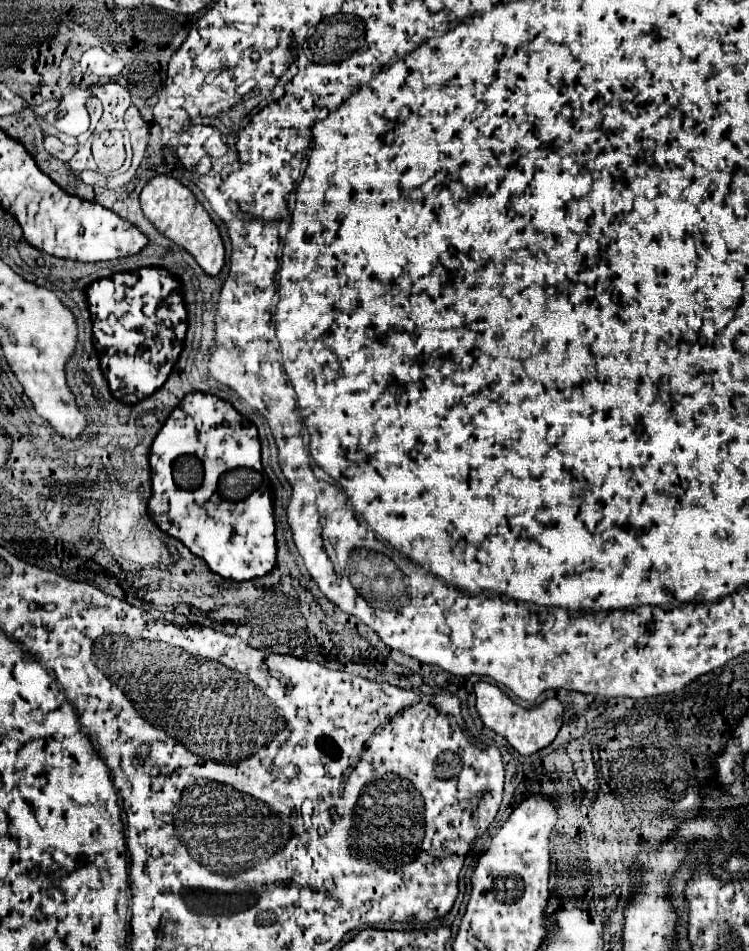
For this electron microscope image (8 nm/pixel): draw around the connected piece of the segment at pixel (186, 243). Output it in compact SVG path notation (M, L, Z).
M169 175L153 177L141 191L141 209L143 209L145 217L157 227L157 231L161 231L175 245L189 251L207 275L215 277L223 269L225 249L223 249L219 229L211 221L211 217L203 209L203 205L195 199L195 195L187 187L183 187L179 181L175 181Z

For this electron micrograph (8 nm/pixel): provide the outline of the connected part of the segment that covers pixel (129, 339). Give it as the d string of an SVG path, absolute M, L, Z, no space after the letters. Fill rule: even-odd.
M145 267L99 279L85 289L85 297L93 321L93 347L113 397L127 405L149 397L165 383L183 349L187 311L179 281L167 269Z

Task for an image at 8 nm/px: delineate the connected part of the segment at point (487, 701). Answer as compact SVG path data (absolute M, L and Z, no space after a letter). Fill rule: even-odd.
M479 681L473 685L473 691L477 695L477 711L481 715L483 725L493 729L495 733L503 735L509 741L509 745L521 755L533 755L533 753L541 751L543 747L547 747L557 737L557 733L563 725L563 705L557 699L547 699L539 707L525 709L525 707L513 703L497 685Z

